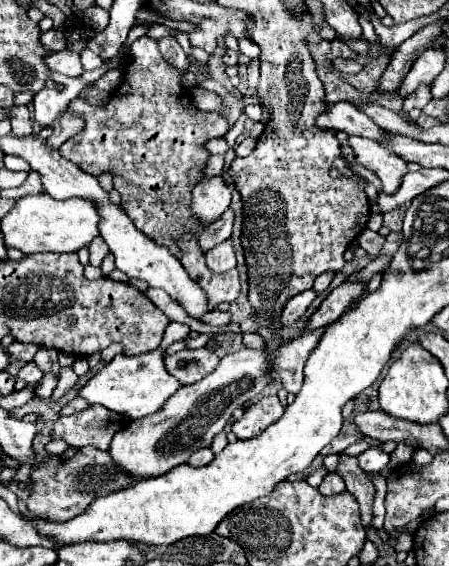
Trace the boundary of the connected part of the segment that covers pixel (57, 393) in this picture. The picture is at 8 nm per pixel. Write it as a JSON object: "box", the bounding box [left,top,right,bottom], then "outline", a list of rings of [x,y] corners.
{"box":[51,367,78,401],"outline":[[[68,367],[68,369],[60,369],[60,375],[58,384],[51,395],[51,399],[53,401],[59,400],[67,390],[70,390],[78,380],[78,376],[74,371],[72,371],[72,367]]]}

